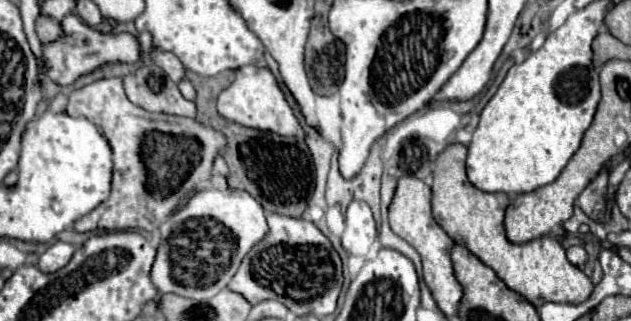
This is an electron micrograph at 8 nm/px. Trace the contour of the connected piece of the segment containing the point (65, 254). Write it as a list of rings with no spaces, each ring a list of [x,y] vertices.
[[[58,240],[58,242],[54,242],[54,244],[40,256],[38,268],[40,268],[42,272],[56,272],[56,270],[60,270],[62,266],[66,266],[66,262],[70,262],[72,254],[74,254],[74,246]]]

